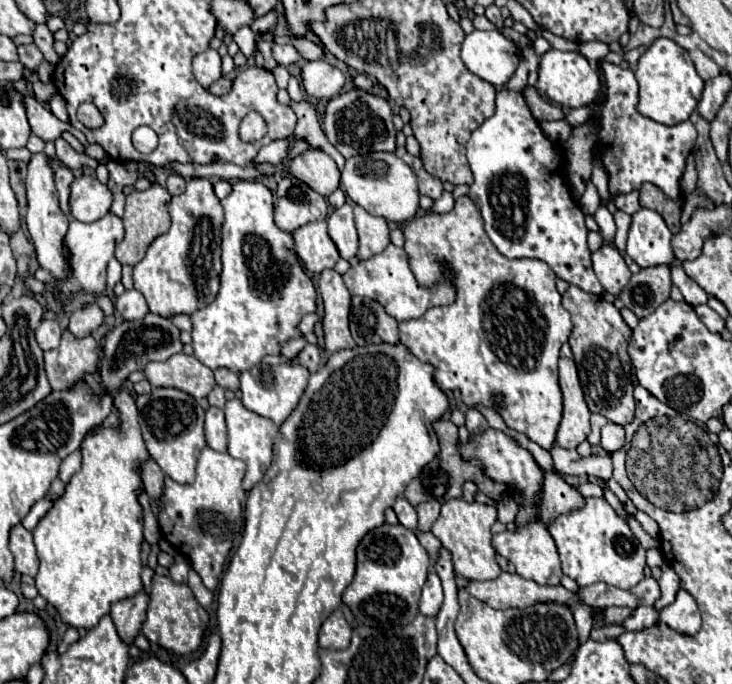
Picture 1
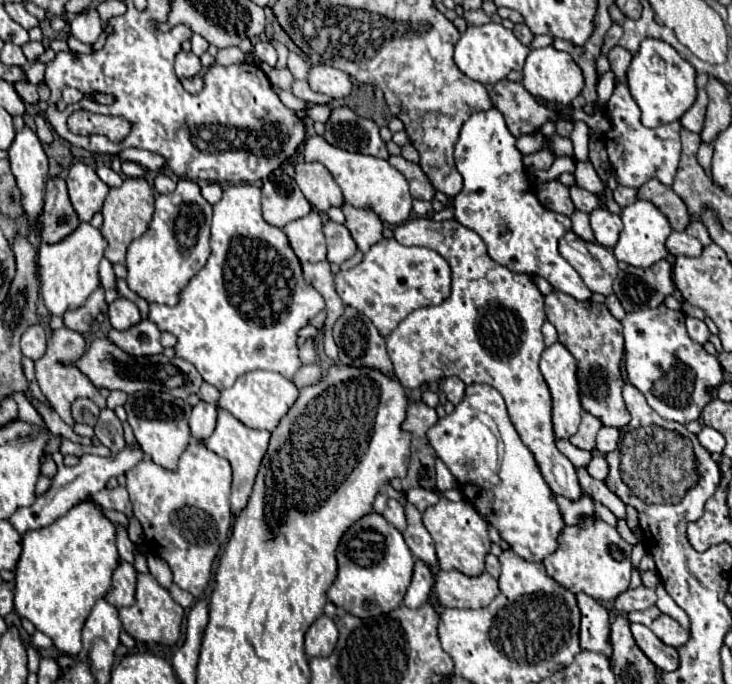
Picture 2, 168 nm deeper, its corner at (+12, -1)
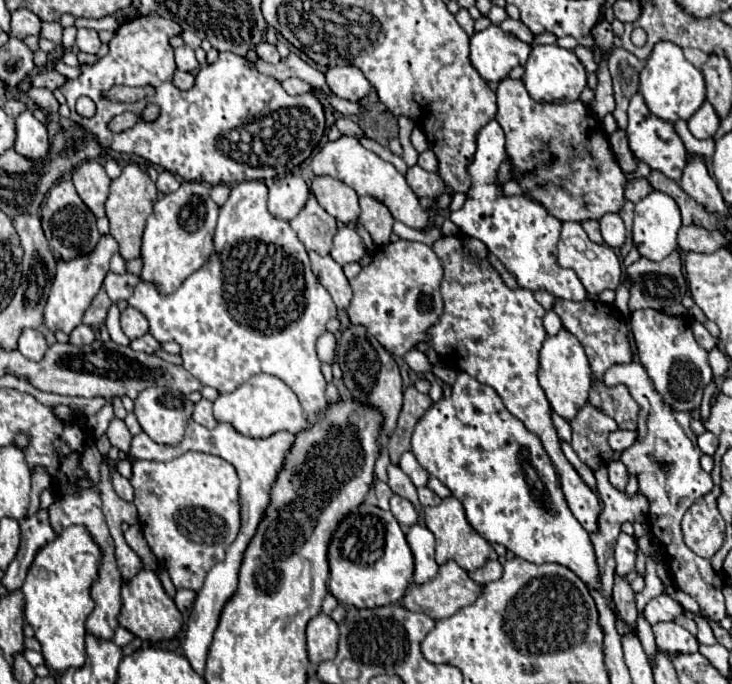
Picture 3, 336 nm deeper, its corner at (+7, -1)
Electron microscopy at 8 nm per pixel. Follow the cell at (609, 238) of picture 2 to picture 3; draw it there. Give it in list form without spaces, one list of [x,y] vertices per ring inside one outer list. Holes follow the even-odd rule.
[[[613,212],[605,214],[599,220],[599,224],[601,224],[601,234],[603,234],[603,240],[607,246],[611,246],[611,248],[623,246],[623,242],[627,240],[627,228],[619,214],[613,214]]]

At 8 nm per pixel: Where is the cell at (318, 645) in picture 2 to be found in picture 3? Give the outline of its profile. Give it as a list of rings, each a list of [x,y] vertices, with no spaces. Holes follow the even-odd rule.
[[[321,612],[307,624],[307,652],[313,664],[331,660],[337,654],[337,642],[339,628],[331,616]]]

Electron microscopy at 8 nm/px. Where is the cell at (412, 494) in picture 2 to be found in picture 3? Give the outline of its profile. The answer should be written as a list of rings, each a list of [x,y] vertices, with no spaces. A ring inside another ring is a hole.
[[[419,488],[419,502],[421,502],[421,506],[425,508],[425,506],[437,506],[439,502],[441,502],[441,498],[431,490],[431,488]]]

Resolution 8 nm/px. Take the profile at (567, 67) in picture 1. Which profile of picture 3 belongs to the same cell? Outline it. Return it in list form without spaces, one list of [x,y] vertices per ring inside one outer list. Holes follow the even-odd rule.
[[[557,44],[551,46],[533,46],[529,60],[525,64],[525,74],[523,74],[523,84],[527,92],[535,100],[545,100],[545,102],[559,102],[559,100],[579,100],[583,88],[587,88],[587,70],[579,62],[579,58],[573,54],[573,50],[565,50]]]

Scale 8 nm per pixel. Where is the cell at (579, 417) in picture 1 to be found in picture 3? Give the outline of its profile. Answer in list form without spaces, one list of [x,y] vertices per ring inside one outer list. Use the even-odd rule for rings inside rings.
[[[565,328],[557,336],[551,336],[543,342],[539,354],[539,384],[543,386],[551,408],[565,420],[573,420],[577,412],[583,408],[583,404],[587,402],[587,394],[591,388],[589,360],[577,338]]]

